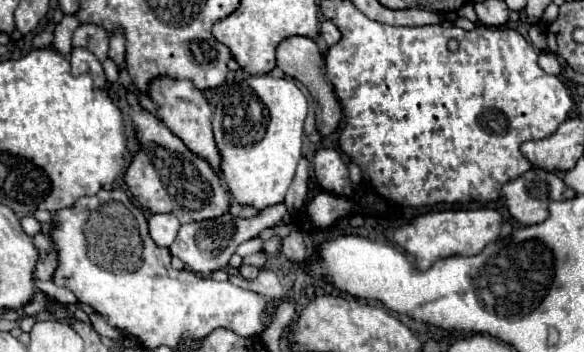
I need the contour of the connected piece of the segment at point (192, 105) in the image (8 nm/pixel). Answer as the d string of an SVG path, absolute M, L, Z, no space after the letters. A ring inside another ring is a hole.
M159 76L155 80L149 82L149 98L157 108L157 116L159 120L175 134L183 140L183 144L191 150L197 152L197 156L209 160L209 164L213 164L215 170L219 170L219 152L213 140L213 132L211 132L211 106L205 100L205 96L201 94L201 90L195 88L195 84L191 80L177 80L177 78L169 78L169 76Z

